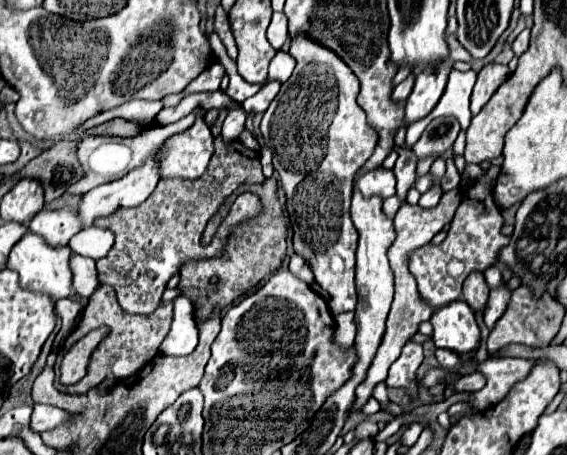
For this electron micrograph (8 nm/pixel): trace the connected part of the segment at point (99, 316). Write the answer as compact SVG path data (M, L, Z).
M98 286L94 290L94 294L90 296L88 300L88 306L84 308L84 314L78 322L78 326L74 328L72 336L86 336L88 332L100 328L100 326L108 326L110 332L108 336L96 346L96 350L92 352L90 356L90 364L88 364L88 372L86 376L74 384L74 386L64 386L64 384L58 384L56 382L56 388L60 392L68 392L68 394L84 394L88 392L90 388L98 386L98 382L110 378L110 376L116 376L116 378L126 378L126 376L132 376L134 372L138 372L142 366L146 366L146 362L150 362L156 352L158 352L158 346L160 342L164 340L164 336L168 334L170 330L170 324L172 324L173 317L173 302L167 302L166 306L158 308L154 314L150 316L134 316L134 314L128 314L120 308L118 300L116 300L116 292L112 286Z

